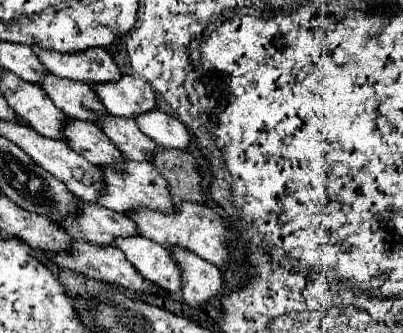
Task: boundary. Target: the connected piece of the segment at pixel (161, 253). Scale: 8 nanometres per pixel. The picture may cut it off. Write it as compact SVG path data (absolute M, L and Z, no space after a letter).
M145 237L117 239L117 247L147 281L169 293L181 291L181 269L173 259L171 249Z

